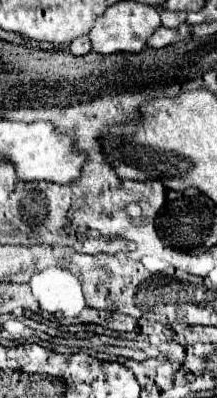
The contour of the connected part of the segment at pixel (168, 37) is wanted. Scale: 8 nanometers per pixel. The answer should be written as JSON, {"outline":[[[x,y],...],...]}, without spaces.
{"outline":[[[157,27],[155,33],[149,37],[147,45],[149,47],[167,47],[167,45],[173,45],[175,41],[181,41],[183,35],[177,31],[177,29],[167,29],[167,27]]]}

